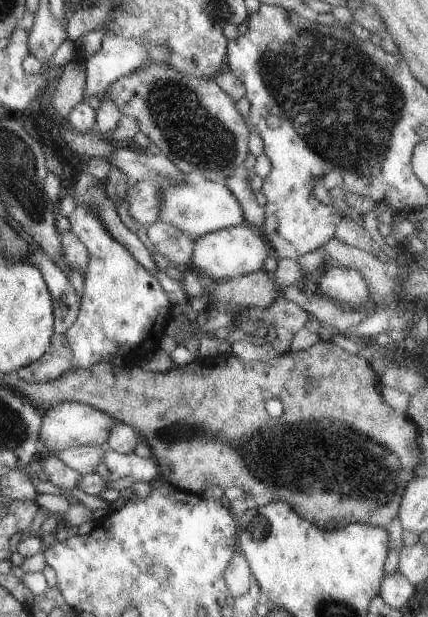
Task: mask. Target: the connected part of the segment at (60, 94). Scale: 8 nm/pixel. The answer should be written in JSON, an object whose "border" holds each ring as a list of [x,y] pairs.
{"border":[[[69,60],[61,69],[50,104],[56,115],[65,118],[70,110],[83,99],[85,86],[84,62]]]}

